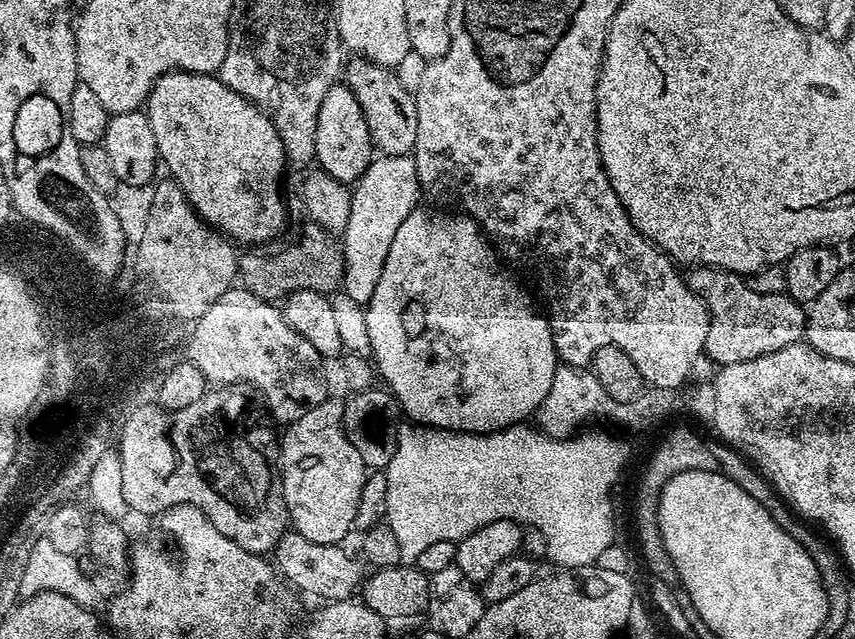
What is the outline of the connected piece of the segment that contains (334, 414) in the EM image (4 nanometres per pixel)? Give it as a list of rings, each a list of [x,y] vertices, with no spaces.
[[[329,398],[314,410],[302,414],[295,424],[283,429],[278,440],[278,471],[284,501],[288,507],[288,518],[291,527],[302,533],[310,542],[323,544],[340,544],[347,532],[353,531],[354,514],[358,514],[358,498],[362,498],[362,486],[366,469],[362,463],[362,454],[351,448],[350,438],[344,433],[344,400]]]

